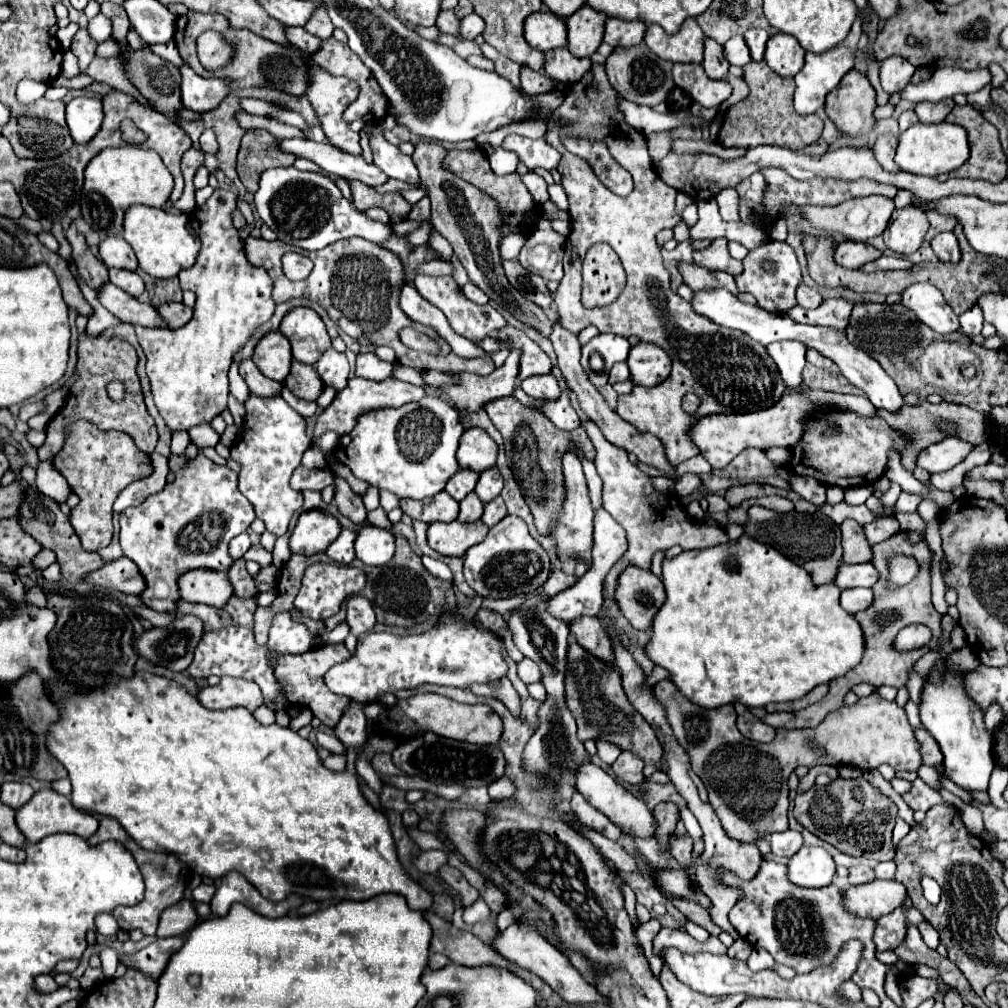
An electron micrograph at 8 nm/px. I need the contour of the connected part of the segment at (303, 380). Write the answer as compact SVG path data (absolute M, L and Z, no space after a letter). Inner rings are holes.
M292 361L292 369L284 381L284 387L290 389L300 399L316 401L324 389L324 383L318 377L314 365L304 365L300 361Z

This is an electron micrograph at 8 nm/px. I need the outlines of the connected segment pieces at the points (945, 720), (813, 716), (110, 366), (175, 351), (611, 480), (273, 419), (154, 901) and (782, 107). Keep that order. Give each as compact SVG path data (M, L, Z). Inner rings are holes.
M970 647L950 651L946 657L948 673L944 677L944 683L940 687L926 683L922 691L922 705L920 705L920 719L924 727L938 741L944 753L944 775L964 791L986 791L990 773L994 769L992 741L986 735L986 727L982 721L984 713L960 687L960 675L974 671L978 665L980 661L976 661L976 655L972 655Z
M896 533L892 537L888 537L886 541L878 543L878 545L872 545L872 561L870 561L876 571L880 574L876 585L872 587L874 591L874 603L856 613L856 621L860 623L862 631L864 631L864 641L866 641L866 649L864 649L864 655L860 659L860 663L850 669L846 675L838 677L838 679L832 679L828 683L828 693L824 695L824 699L820 699L818 703L812 703L808 705L806 709L800 709L800 711L794 711L794 713L786 713L786 711L780 711L780 713L770 713L766 715L762 721L766 721L768 725L772 727L790 727L790 729L802 729L802 727L816 727L818 723L822 723L822 719L840 709L842 707L842 699L844 695L850 691L850 687L858 685L858 683L870 683L874 687L880 687L880 685L890 685L890 687L904 687L906 681L908 681L908 673L912 669L912 665L928 651L936 651L938 649L938 643L940 643L940 637L942 637L942 615L934 609L932 601L930 601L930 565L932 565L932 551L926 543L926 539L920 539L918 543L912 543L908 539L906 533ZM892 555L914 555L914 559L918 561L918 575L904 587L896 589L896 591L888 591L886 585L886 579L888 579L888 557ZM912 623L922 623L926 627L932 629L932 643L926 647L926 649L918 649L918 651L910 651L910 653L902 653L898 657L894 657L894 651L890 649L896 633L906 627L906 625L912 625Z
M82 333L80 345L78 345L78 365L76 365L80 379L70 387L70 395L66 397L62 411L58 411L58 419L52 419L48 423L46 441L42 447L38 447L40 461L50 463L54 459L56 451L60 451L68 439L68 427L80 419L90 421L92 425L96 425L102 431L116 429L116 431L124 431L124 433L132 435L134 443L144 453L150 455L156 449L158 431L156 431L154 419L150 417L150 413L144 405L144 395L142 395L142 387L140 387L140 377L136 373L136 365L138 365L138 355L130 343L126 343L118 337L112 337L112 339L88 337L86 333ZM112 379L120 379L126 385L126 399L122 403L114 403L106 395L106 383Z
M216 189L210 199L200 207L194 209L190 219L196 225L196 233L200 237L202 249L196 259L196 265L190 269L180 271L178 279L184 291L196 293L196 305L192 321L188 321L180 329L166 329L166 327L142 327L134 325L138 343L146 353L146 373L152 385L152 397L166 419L168 427L174 429L190 429L202 421L212 421L214 415L222 413L228 403L228 369L234 361L234 355L246 345L246 341L254 335L254 331L266 323L274 313L274 299L272 299L272 279L264 267L256 267L248 263L244 243L238 235L238 229L232 225L232 213L236 209L236 195L232 191Z
M586 419L582 421L582 427L586 429L590 441L596 447L594 465L604 481L604 493L602 493L604 509L626 529L628 537L628 551L624 553L626 559L630 559L638 567L650 569L650 557L658 549L670 549L672 545L680 545L682 549L706 549L728 541L728 535L722 527L696 525L696 521L688 521L688 513L680 507L680 501L676 497L662 497L660 493L656 493L648 475L644 475L628 459L628 453L624 449L614 447L610 441L606 441L594 421Z
M250 395L246 401L246 417L240 439L232 445L230 455L240 463L240 493L254 505L256 517L262 519L266 529L276 537L286 533L292 513L303 506L303 496L290 487L290 478L310 443L312 439L306 435L306 419L298 415L282 397L260 399Z
M102 817L100 819L100 827L98 831L88 839L90 845L96 845L96 843L102 843L102 841L108 841L108 839L114 839L114 841L120 841L136 859L140 871L142 871L142 877L144 877L144 883L146 883L146 893L144 893L144 899L132 907L116 907L116 911L112 911L112 915L116 917L118 921L118 927L124 929L124 931L132 931L132 929L142 929L144 935L156 935L156 929L158 929L158 917L160 913L178 903L184 895L184 887L186 887L186 875L188 871L184 869L184 863L178 861L176 855L170 855L170 853L154 853L154 851L144 851L142 847L138 847L130 837L128 833L122 829L122 825L116 821L116 819L110 819L110 817Z
M750 61L744 67L744 81L750 87L750 95L738 105L730 107L728 113L724 115L722 127L716 139L720 145L746 149L758 145L772 145L797 150L810 146L820 139L822 119L818 115L798 115L792 107L792 95L794 95L792 77L776 75L766 61ZM754 139L762 139L762 141L754 141Z

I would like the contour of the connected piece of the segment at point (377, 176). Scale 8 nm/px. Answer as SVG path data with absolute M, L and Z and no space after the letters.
M284 139L278 143L278 149L284 153L292 153L296 157L304 157L314 161L320 169L324 169L326 175L336 175L344 177L348 181L362 181L370 187L382 185L388 177L376 167L368 165L362 157L358 155L348 155L330 143L318 143L312 139Z

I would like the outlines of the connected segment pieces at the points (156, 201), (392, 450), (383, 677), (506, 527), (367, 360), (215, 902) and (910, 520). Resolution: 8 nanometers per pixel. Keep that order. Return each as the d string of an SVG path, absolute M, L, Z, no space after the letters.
M118 147L100 151L86 167L86 179L80 195L82 219L100 235L100 237L122 237L124 235L124 215L126 209L134 203L162 207L174 187L170 171L164 167L160 155L142 147Z
M424 397L422 403L364 413L350 433L352 441L344 443L336 459L346 463L358 479L378 489L388 489L398 497L426 499L440 493L460 469L456 449L462 431L460 417L448 403Z
M448 617L448 619L440 619L440 623L436 623L428 633L414 635L414 637L394 637L390 633L368 633L364 639L358 641L356 653L348 661L334 665L324 675L324 681L338 695L346 695L352 701L360 701L360 703L372 703L384 691L394 693L398 689L414 689L422 683L468 687L470 683L486 683L492 679L500 679L506 675L506 669L508 667L500 655L500 643L488 631L482 631L476 625L460 625L454 617Z
M506 515L496 523L486 539L470 547L464 555L464 577L466 583L480 595L492 599L526 595L540 589L550 575L550 557L542 545L528 533L526 523L520 517Z
M358 353L356 357L356 375L358 377L382 381L392 375L392 367L394 367L394 363L382 361L380 357L376 357L376 353Z
M230 871L228 875L224 875L224 881L216 889L216 895L210 903L212 913L214 915L226 915L228 909L232 907L232 903L236 903L236 901L244 903L246 907L252 907L252 911L256 911L260 915L278 917L274 901L264 899L260 895L260 891L252 883L248 883L248 879L244 879L244 875Z
M896 513L902 531L926 531L926 523L918 513Z

